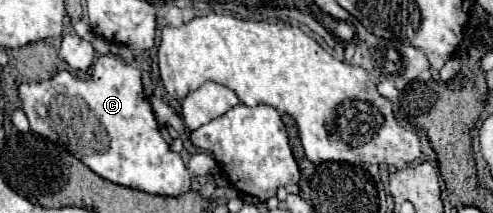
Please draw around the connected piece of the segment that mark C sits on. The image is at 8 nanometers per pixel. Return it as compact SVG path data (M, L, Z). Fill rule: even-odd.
M100 55L88 81L60 71L48 81L22 83L18 93L34 133L64 145L96 175L116 185L162 197L178 197L190 191L194 177L208 175L216 167L208 153L192 153L190 161L184 163L170 149L142 91L140 69L136 63L126 63L116 55ZM54 101L56 105L52 105Z

